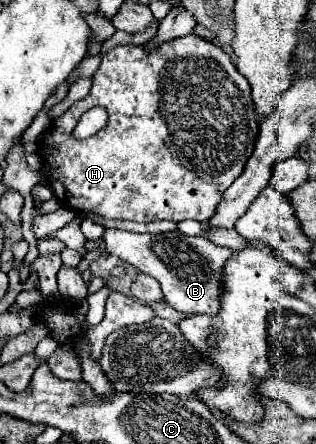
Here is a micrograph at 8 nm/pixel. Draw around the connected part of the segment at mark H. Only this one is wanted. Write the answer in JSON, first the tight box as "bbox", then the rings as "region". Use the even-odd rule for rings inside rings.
{"bbox":[43,34,259,222],"region":[[[191,34],[191,36],[183,36],[171,42],[165,42],[163,46],[159,46],[155,52],[151,52],[149,56],[143,52],[141,46],[133,46],[133,44],[125,44],[125,46],[117,46],[113,50],[109,50],[103,60],[99,70],[93,76],[93,86],[89,90],[89,94],[83,100],[77,100],[63,116],[59,116],[51,128],[43,134],[43,140],[47,138],[53,146],[55,152],[49,156],[47,160],[47,176],[49,176],[49,186],[55,192],[55,196],[59,198],[59,202],[67,208],[73,208],[77,212],[97,212],[103,218],[111,218],[111,220],[133,220],[133,222],[157,222],[157,220],[173,220],[173,222],[181,222],[187,218],[199,220],[199,222],[207,222],[213,212],[217,202],[221,200],[223,192],[241,176],[249,156],[253,154],[253,146],[255,146],[255,138],[257,138],[259,126],[257,126],[257,114],[255,114],[255,106],[251,100],[251,86],[247,82],[247,78],[235,68],[235,64],[231,62],[229,54],[225,54],[219,46]],[[95,106],[103,106],[109,114],[107,126],[103,130],[99,130],[95,136],[87,138],[87,140],[73,140],[71,132],[75,128],[75,124],[79,122],[81,114],[95,108]]]}

